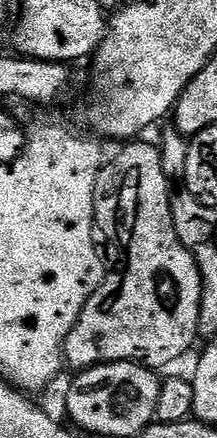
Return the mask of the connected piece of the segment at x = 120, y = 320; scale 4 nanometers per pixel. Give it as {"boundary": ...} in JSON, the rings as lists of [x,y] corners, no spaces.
{"boundary":[[[137,139],[118,149],[121,150],[114,155],[113,161],[106,160],[104,164],[102,164],[99,175],[97,176],[97,182],[95,183],[95,203],[93,204],[93,220],[96,228],[100,230],[100,232],[102,229],[105,233],[117,233],[118,239],[121,240],[121,249],[125,252],[125,266],[123,266],[118,273],[110,272],[108,276],[106,276],[99,288],[91,295],[91,299],[87,299],[87,303],[83,307],[83,311],[75,323],[75,327],[67,335],[67,339],[65,340],[64,364],[68,366],[68,368],[70,365],[73,371],[92,369],[95,365],[106,365],[108,361],[135,361],[150,367],[169,365],[172,361],[179,360],[180,357],[192,347],[193,340],[198,340],[199,337],[201,272],[195,263],[195,259],[187,251],[187,247],[183,247],[183,243],[175,231],[175,223],[171,219],[171,203],[169,202],[171,181],[170,178],[166,177],[163,171],[160,148],[158,148],[156,144],[148,145],[145,139]]]}

